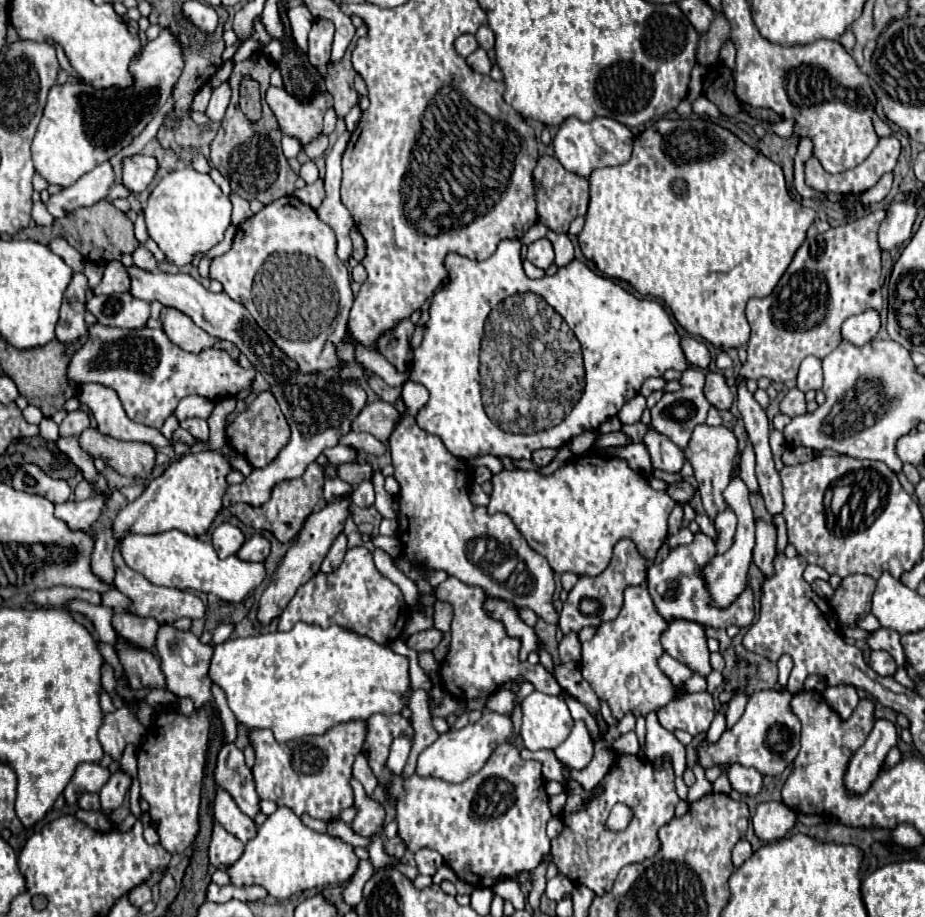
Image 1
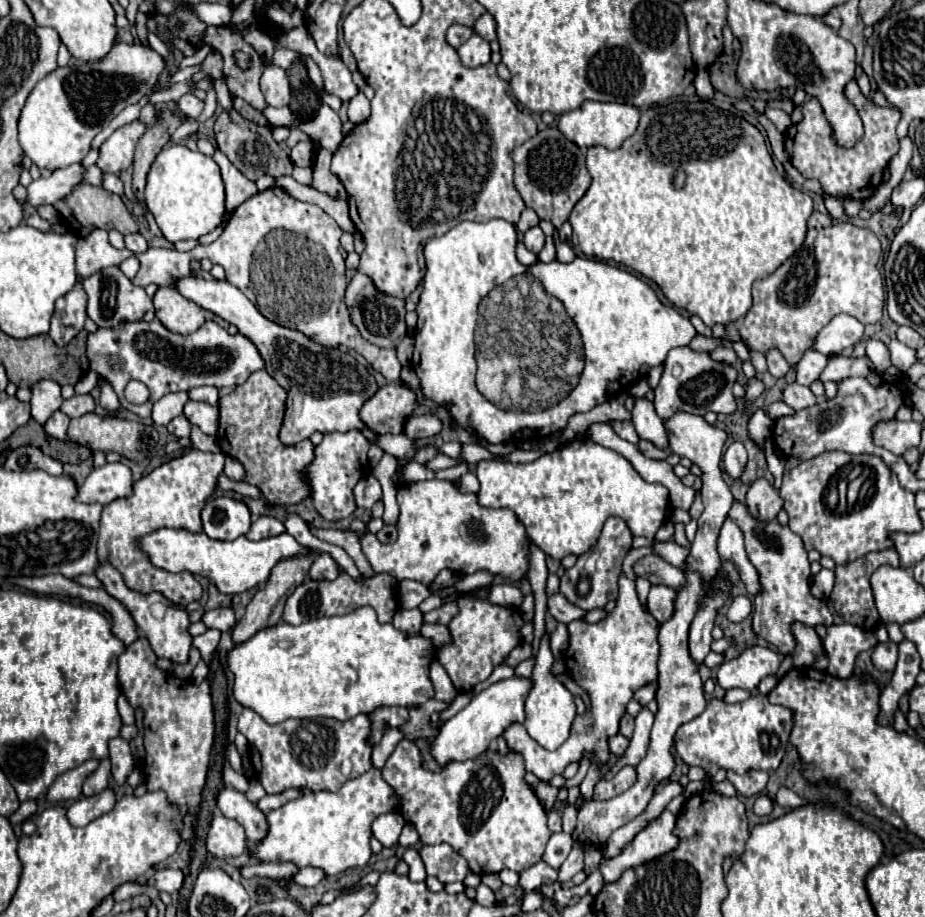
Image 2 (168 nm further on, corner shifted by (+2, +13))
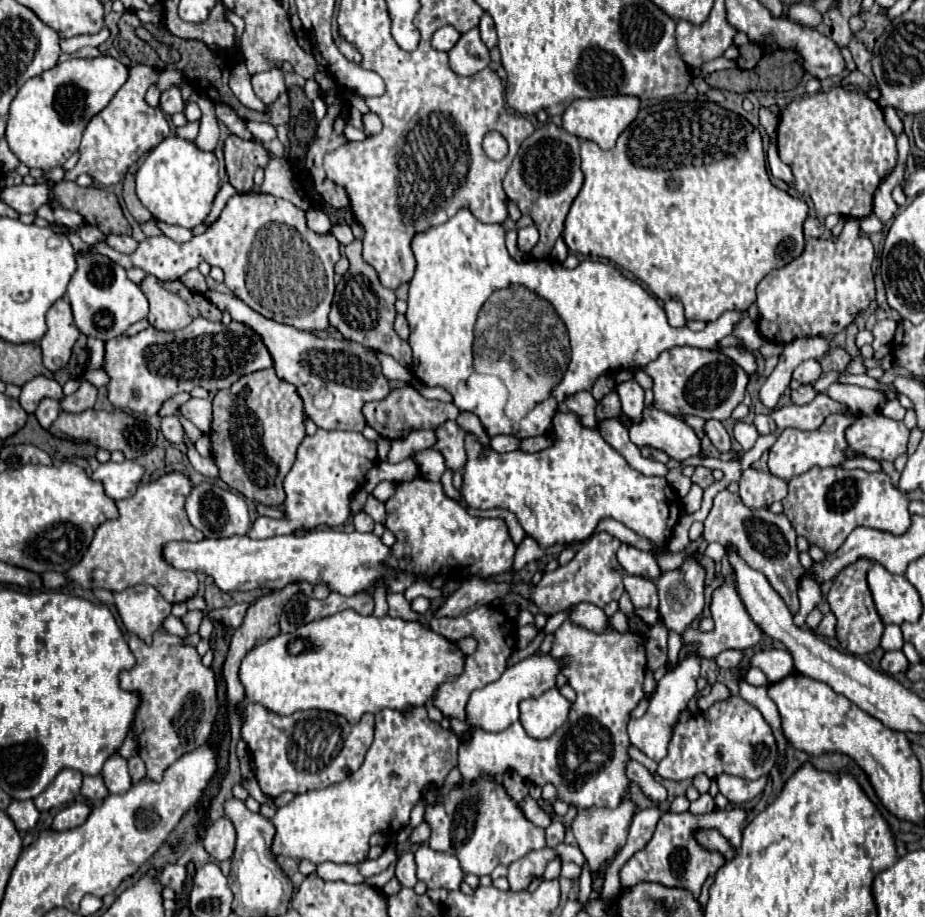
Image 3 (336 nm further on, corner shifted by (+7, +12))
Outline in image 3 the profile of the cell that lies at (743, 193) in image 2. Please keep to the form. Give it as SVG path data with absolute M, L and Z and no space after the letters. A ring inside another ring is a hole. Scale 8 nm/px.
M660 101L660 103L656 103L656 105L648 105L648 107L642 107L640 109L640 113L638 113L638 117L632 121L632 125L618 137L618 143L616 143L616 147L614 149L610 149L610 151L604 151L604 149L600 149L596 143L592 143L592 141L582 141L582 145L580 145L580 155L582 155L582 171L584 171L584 185L582 185L582 189L580 189L580 195L574 199L574 203L572 203L572 209L570 209L570 213L568 213L565 224L564 224L564 233L562 233L562 237L564 237L564 241L570 249L570 253L574 253L574 255L584 255L584 257L598 257L598 259L610 259L612 263L616 263L616 265L620 265L620 267L624 267L624 269L628 269L634 277L638 277L640 281L644 281L650 289L652 289L652 293L658 297L658 299L662 299L662 301L668 301L668 299L678 299L682 305L684 305L684 311L686 311L686 319L696 319L696 321L716 321L724 311L746 311L752 303L754 303L754 299L756 299L756 285L758 285L758 281L766 275L766 273L770 273L772 269L778 269L778 267L784 267L784 265L788 265L792 259L796 259L800 253L802 253L802 249L804 249L804 235L802 235L802 223L804 223L804 219L808 217L808 205L806 205L806 201L802 201L802 199L798 199L798 197L792 197L792 195L788 195L786 191L780 191L778 187L774 187L772 183L770 183L770 179L768 179L768 173L766 173L766 159L764 159L764 151L762 151L762 137L760 137L760 133L758 133L758 129L754 129L744 117L740 117L740 115L736 115L736 113L732 113L732 111L728 111L728 109L724 109L724 107L720 107L720 105L716 105L716 103L710 103L710 101ZM724 281L732 281L734 283L734 287L732 287L732 291L730 293L724 293L722 291L722 283Z

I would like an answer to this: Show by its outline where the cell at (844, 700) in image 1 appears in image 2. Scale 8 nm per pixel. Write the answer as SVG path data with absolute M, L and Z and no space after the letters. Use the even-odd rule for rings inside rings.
M847 622L829 626L825 636L825 648L829 654L827 672L837 678L849 678L855 670L855 656L875 646L877 638L873 632L865 632Z

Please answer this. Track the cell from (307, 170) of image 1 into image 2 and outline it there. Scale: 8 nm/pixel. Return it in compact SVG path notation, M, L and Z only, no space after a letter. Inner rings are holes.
M309 140L299 142L297 146L291 148L289 158L295 166L311 166L313 164L313 142L309 142Z

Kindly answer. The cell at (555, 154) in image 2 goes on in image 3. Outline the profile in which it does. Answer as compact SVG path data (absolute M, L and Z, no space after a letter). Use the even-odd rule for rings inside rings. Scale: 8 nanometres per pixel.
M546 123L520 145L506 173L504 191L518 205L522 215L532 217L536 229L540 231L540 241L530 253L534 259L544 259L552 251L554 241L564 229L568 209L582 189L582 183L584 173L580 169L580 139L566 133L562 127Z

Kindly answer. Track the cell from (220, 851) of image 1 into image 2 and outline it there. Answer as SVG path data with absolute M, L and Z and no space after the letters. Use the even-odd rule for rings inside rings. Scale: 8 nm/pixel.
M215 812L209 834L207 834L207 850L223 860L235 858L243 854L247 848L245 832L237 820L225 818L221 812Z

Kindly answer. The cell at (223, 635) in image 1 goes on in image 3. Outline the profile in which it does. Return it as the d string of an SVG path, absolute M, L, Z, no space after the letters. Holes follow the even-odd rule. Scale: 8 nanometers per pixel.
M170 615L170 617L164 621L164 631L170 633L170 635L178 635L178 637L186 637L186 635L188 635L186 625L184 625L178 617L174 617L174 615Z

